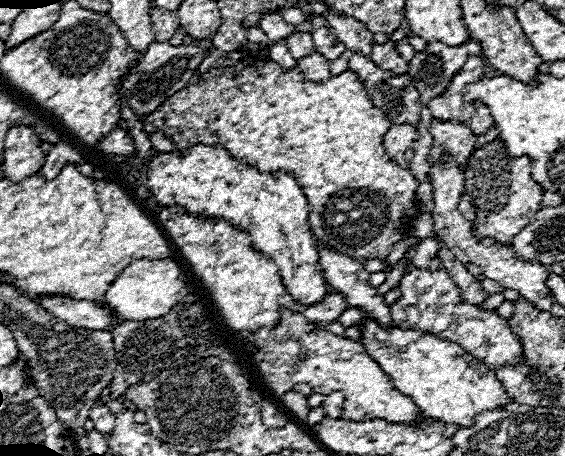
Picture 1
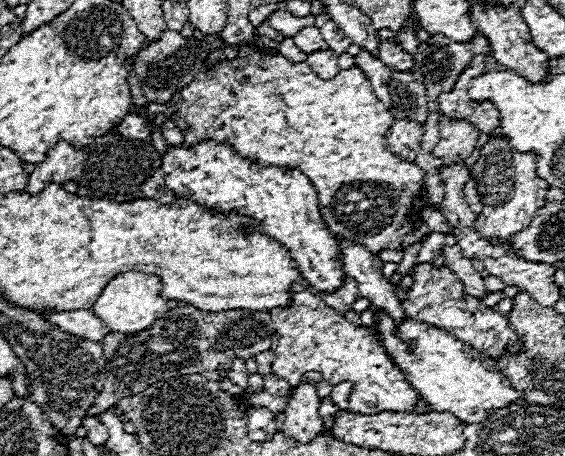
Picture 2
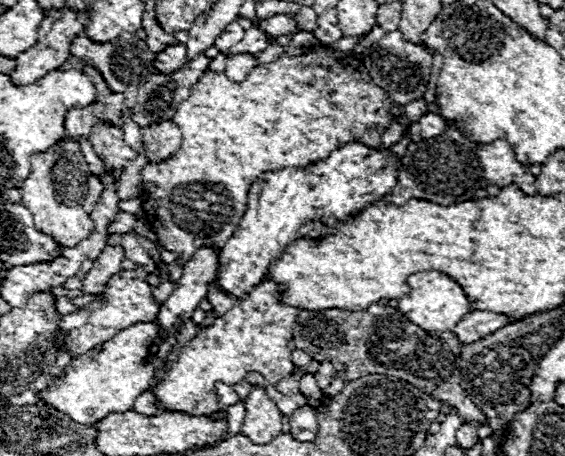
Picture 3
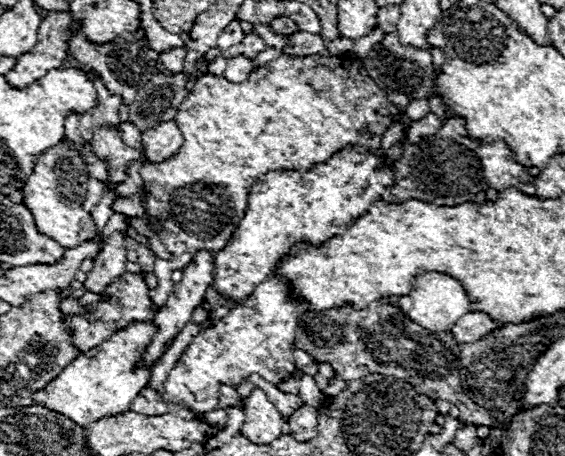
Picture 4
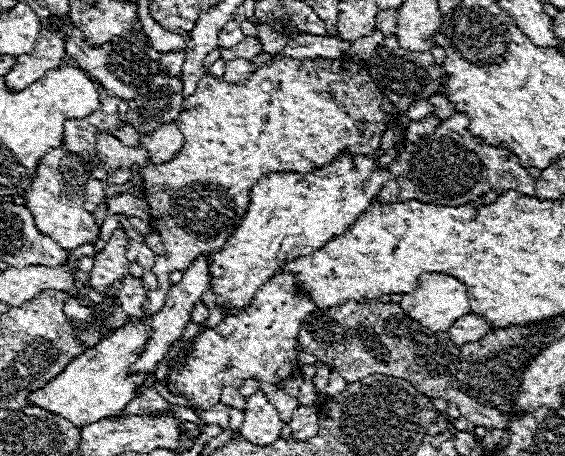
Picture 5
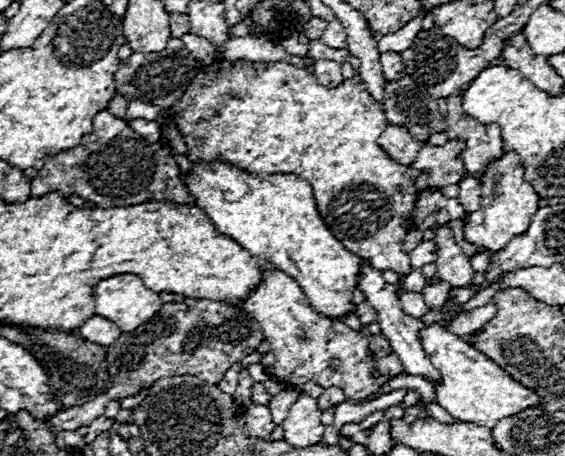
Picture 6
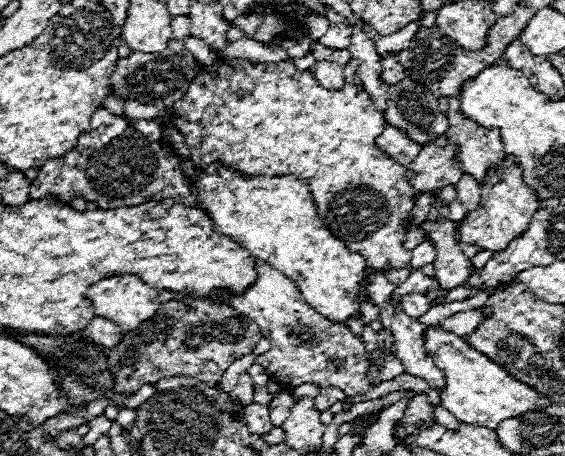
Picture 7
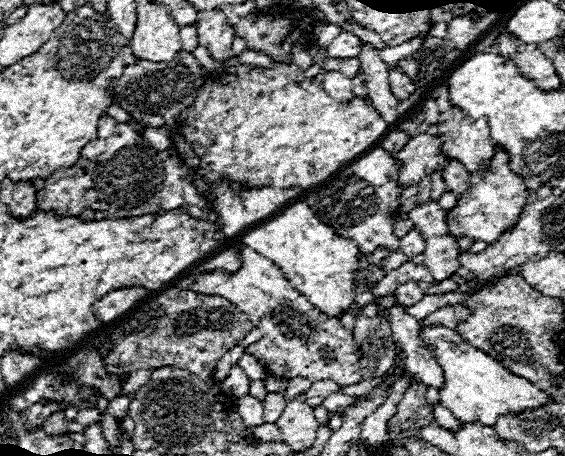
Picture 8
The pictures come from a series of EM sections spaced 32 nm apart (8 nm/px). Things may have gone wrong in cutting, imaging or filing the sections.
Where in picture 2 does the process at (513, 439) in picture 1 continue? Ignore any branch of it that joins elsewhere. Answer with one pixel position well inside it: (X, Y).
(514, 439)

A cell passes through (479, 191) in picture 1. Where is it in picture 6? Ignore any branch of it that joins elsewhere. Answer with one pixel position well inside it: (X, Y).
(507, 201)

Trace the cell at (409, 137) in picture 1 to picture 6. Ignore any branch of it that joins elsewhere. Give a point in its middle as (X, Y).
(397, 143)

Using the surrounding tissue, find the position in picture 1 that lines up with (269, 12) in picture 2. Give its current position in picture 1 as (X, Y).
(262, 19)

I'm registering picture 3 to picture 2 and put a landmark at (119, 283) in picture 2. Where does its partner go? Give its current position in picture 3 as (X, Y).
(445, 283)

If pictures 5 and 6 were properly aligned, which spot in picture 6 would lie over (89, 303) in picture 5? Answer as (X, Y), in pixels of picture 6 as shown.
(475, 303)

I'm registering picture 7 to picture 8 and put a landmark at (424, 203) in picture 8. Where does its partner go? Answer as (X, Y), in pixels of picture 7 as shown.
(434, 215)

